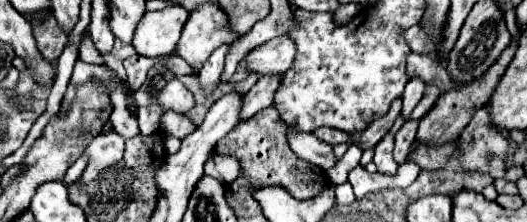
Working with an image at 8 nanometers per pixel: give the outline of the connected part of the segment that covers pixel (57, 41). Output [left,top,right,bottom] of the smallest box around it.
[31,16,67,60]

